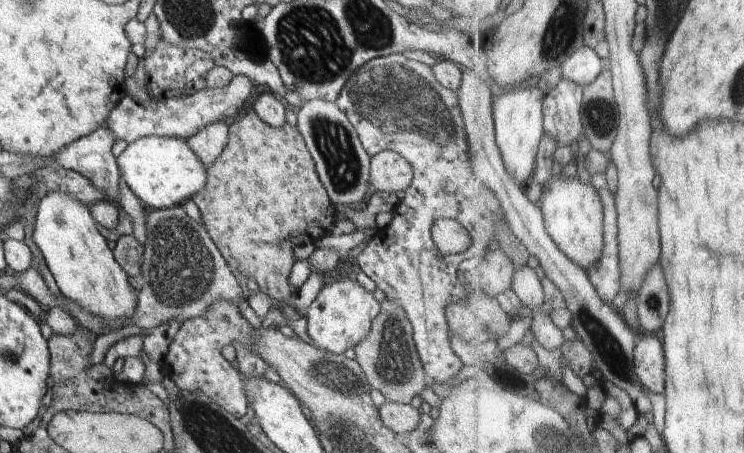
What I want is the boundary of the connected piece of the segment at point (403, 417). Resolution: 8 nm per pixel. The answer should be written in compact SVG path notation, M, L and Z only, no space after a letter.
M389 401L382 405L379 410L379 418L385 427L394 434L404 434L414 431L420 423L420 410L410 405L403 405Z

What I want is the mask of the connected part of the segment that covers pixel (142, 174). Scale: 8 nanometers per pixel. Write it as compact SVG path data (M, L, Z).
M143 137L133 141L118 156L120 176L129 188L150 208L166 209L182 206L207 184L207 166L192 151L186 139L179 137Z

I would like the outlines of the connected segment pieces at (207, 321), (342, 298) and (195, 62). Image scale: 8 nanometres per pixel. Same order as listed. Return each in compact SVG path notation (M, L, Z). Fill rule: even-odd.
M218 299L198 317L174 329L172 343L160 366L180 389L203 391L223 410L242 418L246 413L247 381L262 377L267 363L257 354L255 328L231 301Z
M346 275L343 280L334 280L330 284L326 284L320 293L314 298L314 302L307 309L307 334L312 338L312 341L328 353L344 354L348 349L356 347L371 330L372 322L380 313L381 307L374 298L372 292L365 290L358 282L353 282Z
M162 40L150 56L145 59L147 89L156 100L166 101L167 99L191 95L206 88L207 73L215 66L212 58L202 50L182 49L164 43Z

